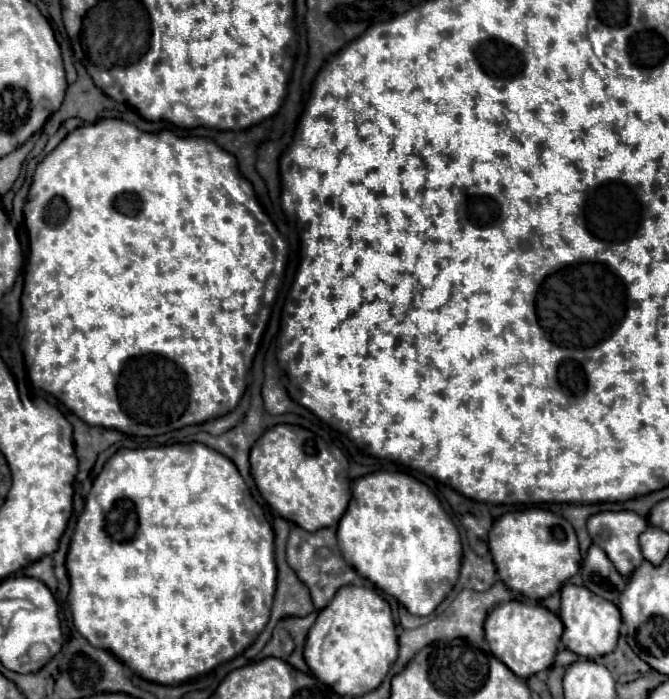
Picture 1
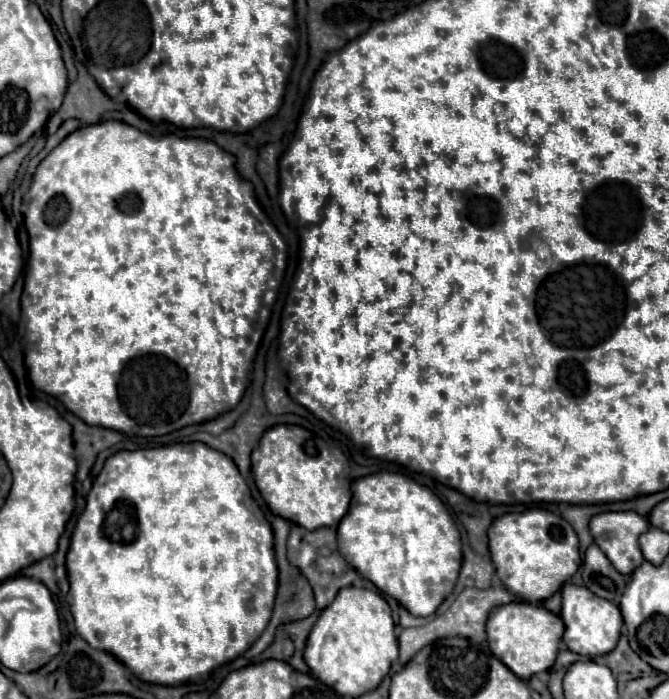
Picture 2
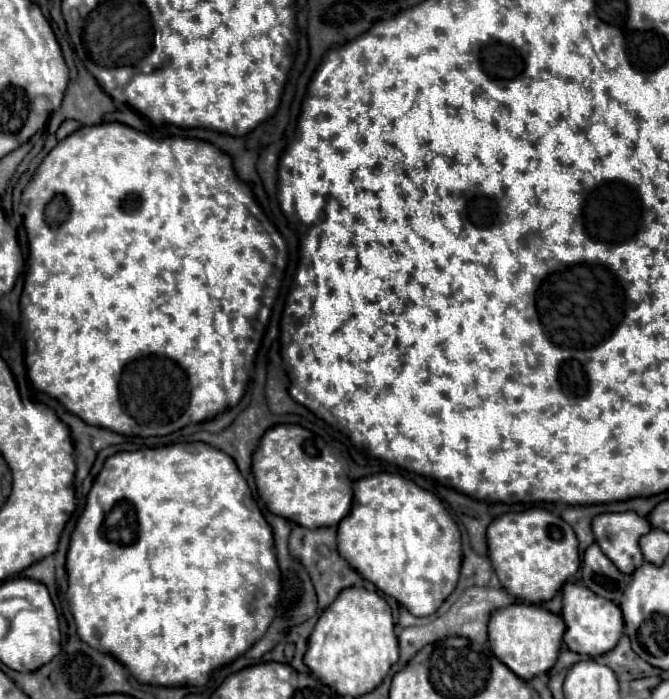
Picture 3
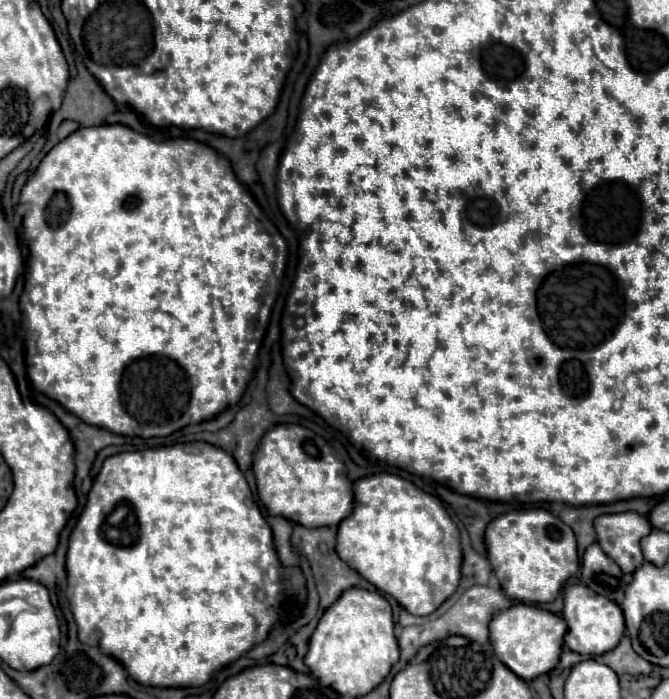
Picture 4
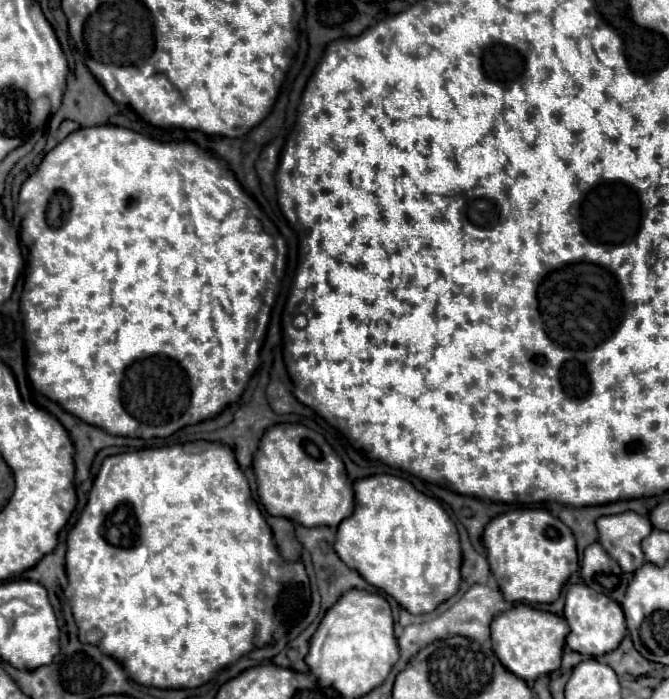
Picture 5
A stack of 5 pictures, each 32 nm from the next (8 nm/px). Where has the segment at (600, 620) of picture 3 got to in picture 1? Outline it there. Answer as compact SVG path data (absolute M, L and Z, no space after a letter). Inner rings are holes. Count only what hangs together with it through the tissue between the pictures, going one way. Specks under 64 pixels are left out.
M570 582L562 586L560 618L564 622L562 642L574 654L586 656L586 658L596 658L596 656L604 656L616 648L618 636L620 636L620 626L622 626L620 610L612 602L588 592L588 588L574 586Z

